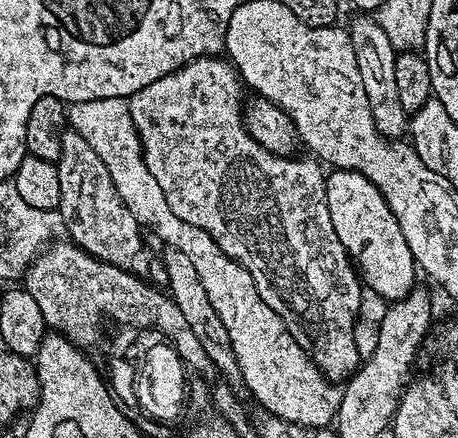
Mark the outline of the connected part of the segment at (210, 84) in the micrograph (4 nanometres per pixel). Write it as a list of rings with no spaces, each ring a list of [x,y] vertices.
[[[200,56],[199,59],[192,60],[190,64],[185,64],[179,70],[159,78],[159,82],[151,82],[151,86],[147,86],[136,92],[134,96],[128,97],[129,113],[137,131],[137,137],[141,140],[141,153],[145,159],[145,165],[147,170],[151,170],[155,182],[159,182],[159,187],[163,189],[163,198],[167,198],[167,206],[171,206],[173,215],[183,218],[183,222],[187,222],[191,226],[199,226],[199,230],[211,234],[211,238],[223,250],[223,254],[227,254],[232,260],[238,260],[247,270],[247,274],[251,274],[251,278],[255,282],[255,290],[259,290],[259,298],[263,298],[263,302],[267,302],[267,306],[271,306],[271,310],[275,310],[275,314],[279,314],[279,318],[283,318],[291,338],[295,338],[295,342],[299,342],[303,351],[313,359],[316,368],[324,372],[330,381],[344,381],[352,376],[359,367],[355,326],[357,318],[361,314],[363,281],[353,261],[350,260],[343,242],[339,242],[339,234],[335,234],[335,226],[331,226],[331,210],[327,210],[327,194],[325,193],[326,173],[321,172],[322,165],[316,159],[293,160],[292,155],[277,156],[271,150],[259,146],[259,142],[255,142],[255,138],[251,138],[251,134],[245,128],[241,88],[243,89],[243,81],[228,59]]]

